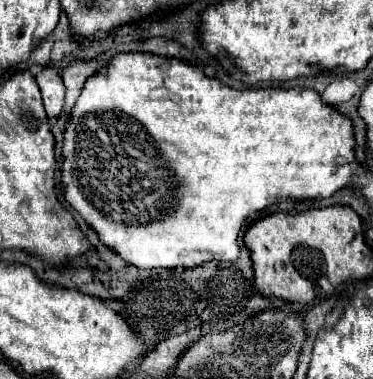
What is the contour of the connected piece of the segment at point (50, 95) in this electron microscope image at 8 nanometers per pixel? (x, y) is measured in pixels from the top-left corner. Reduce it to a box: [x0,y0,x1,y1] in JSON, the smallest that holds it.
[35,67,65,119]

